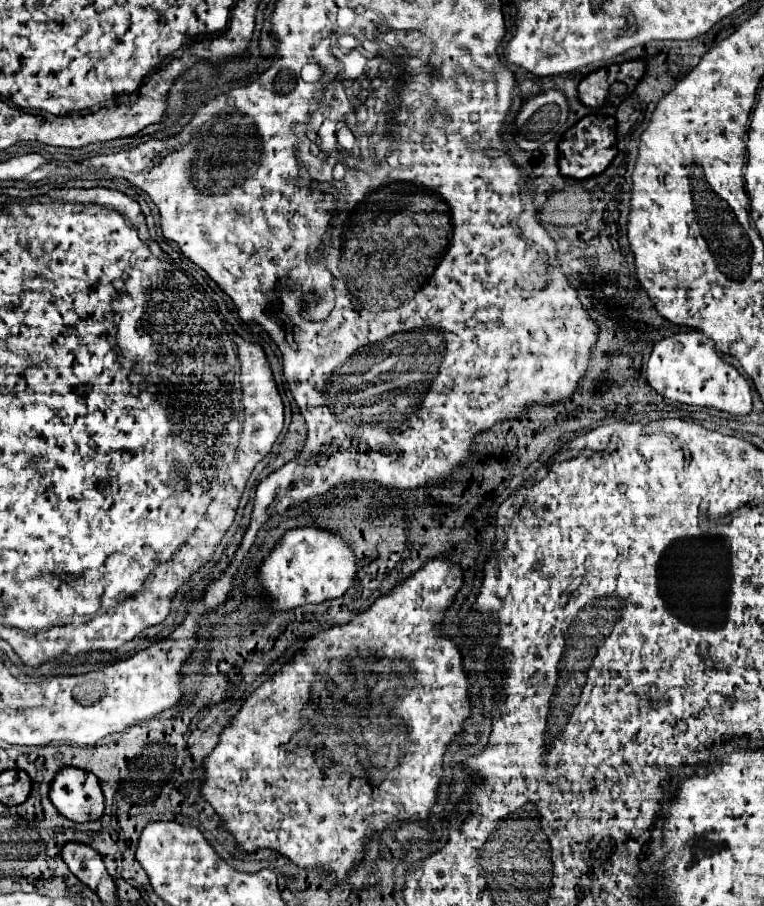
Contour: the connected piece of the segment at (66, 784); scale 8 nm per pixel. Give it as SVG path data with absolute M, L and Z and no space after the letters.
M66 767L50 785L50 801L70 821L96 821L104 815L104 795L94 773Z

